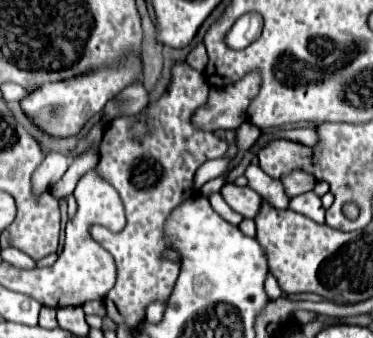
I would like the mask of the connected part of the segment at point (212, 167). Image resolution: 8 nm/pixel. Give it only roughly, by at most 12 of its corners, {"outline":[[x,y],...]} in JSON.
{"outline":[[212,159],[196,171],[194,187],[222,175],[230,159]]}

